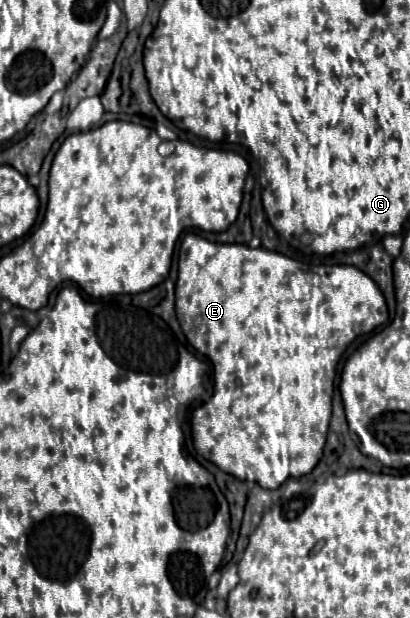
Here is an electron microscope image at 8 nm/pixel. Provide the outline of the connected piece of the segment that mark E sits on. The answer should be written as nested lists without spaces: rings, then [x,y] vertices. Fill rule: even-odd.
[[[186,233],[182,243],[180,243],[180,253],[178,253],[178,281],[176,281],[176,315],[178,321],[182,325],[182,331],[188,339],[188,343],[198,349],[200,353],[204,353],[212,365],[214,365],[214,393],[212,397],[194,409],[190,425],[192,425],[192,441],[194,441],[194,449],[198,451],[198,455],[202,455],[204,459],[212,461],[216,467],[220,467],[224,473],[230,473],[242,481],[250,479],[256,481],[258,485],[262,485],[264,489],[276,489],[280,487],[290,475],[292,477],[302,477],[306,473],[310,473],[316,463],[322,457],[322,449],[326,443],[326,433],[328,433],[328,423],[330,423],[330,415],[332,415],[332,385],[334,385],[334,375],[336,375],[336,365],[344,353],[344,349],[362,333],[370,333],[376,327],[384,325],[388,321],[388,309],[386,309],[386,301],[384,295],[380,293],[380,289],[376,287],[376,283],[360,269],[352,267],[352,265],[306,265],[300,261],[294,261],[282,253],[276,251],[268,251],[268,249],[250,249],[248,245],[240,245],[240,243],[212,243],[196,233]],[[202,333],[206,335],[206,341],[202,345]],[[232,335],[232,343],[230,347],[222,349],[224,343],[230,339]],[[234,393],[238,401],[232,403]]]

